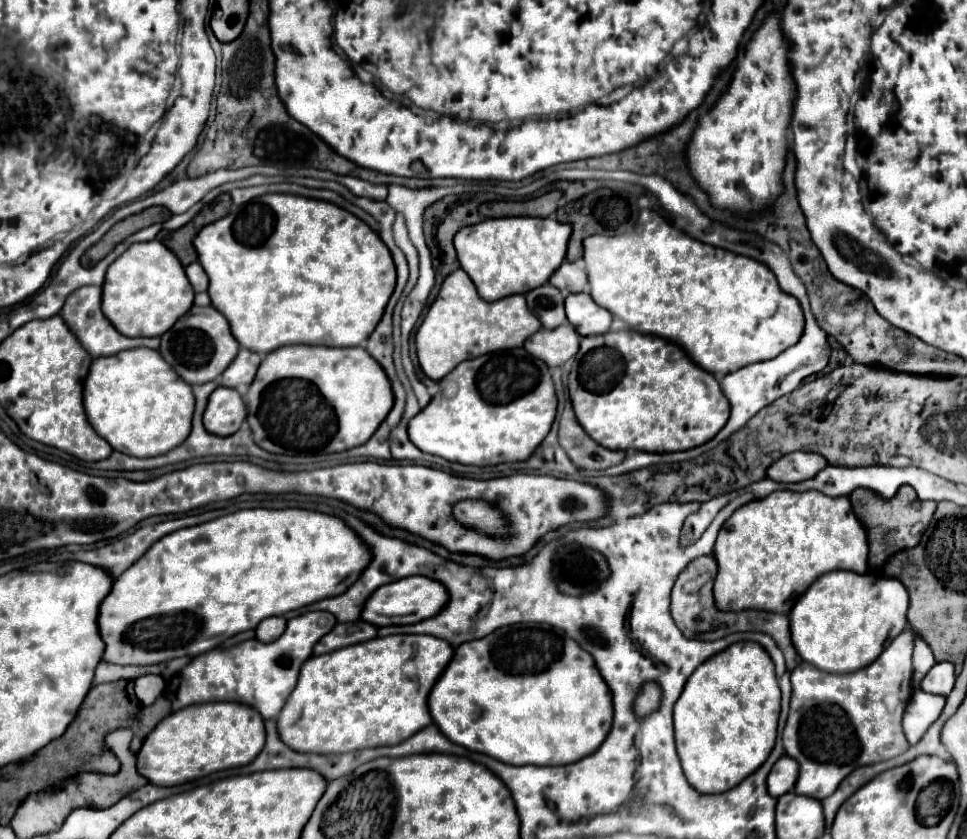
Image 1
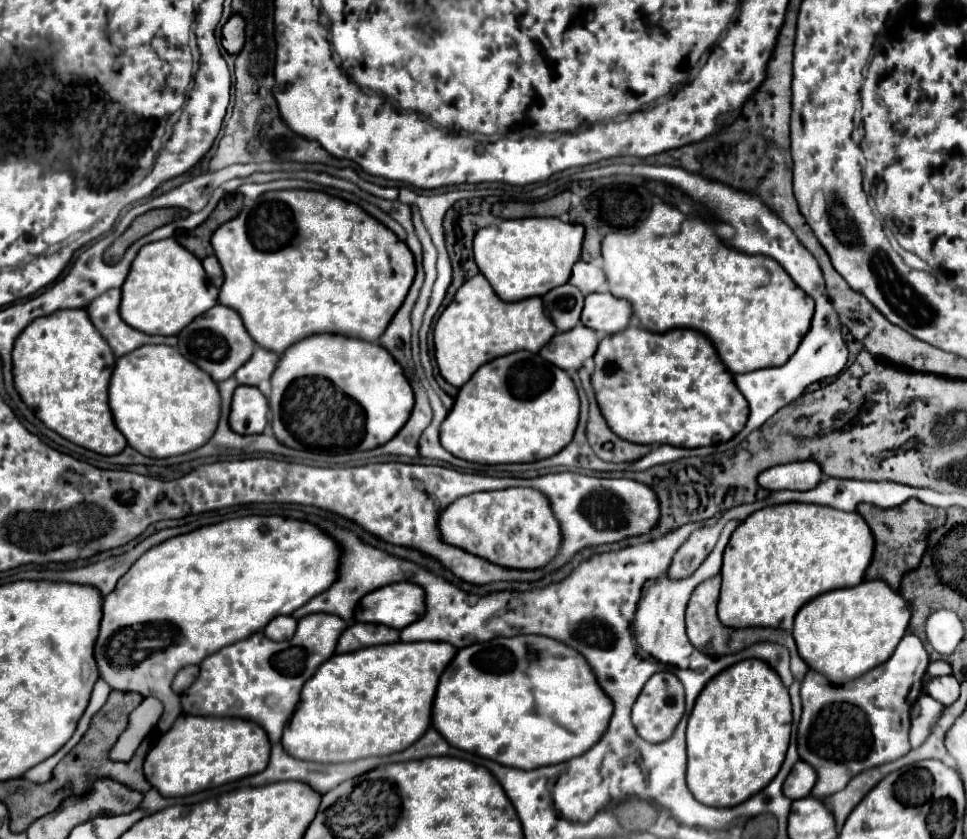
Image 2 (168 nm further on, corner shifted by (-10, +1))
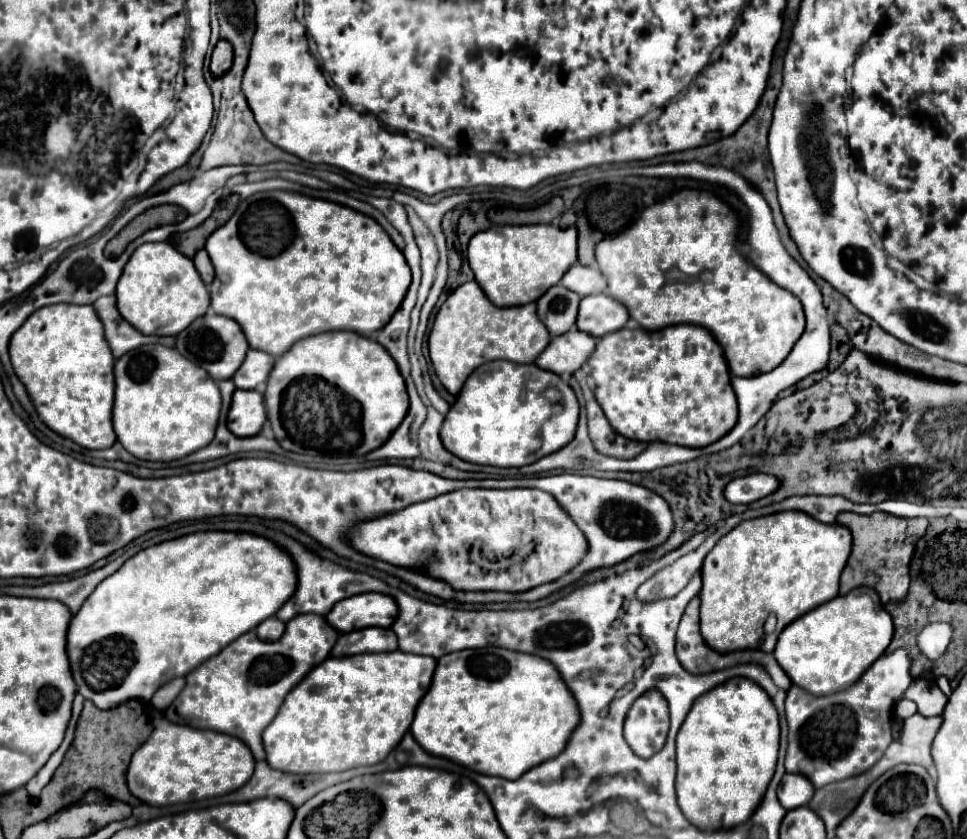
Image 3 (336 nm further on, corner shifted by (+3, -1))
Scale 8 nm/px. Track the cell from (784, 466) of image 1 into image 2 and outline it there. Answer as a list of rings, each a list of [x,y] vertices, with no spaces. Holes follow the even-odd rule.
[[[792,462],[764,470],[758,476],[758,486],[768,492],[778,490],[810,490],[822,480],[822,470],[816,462]]]

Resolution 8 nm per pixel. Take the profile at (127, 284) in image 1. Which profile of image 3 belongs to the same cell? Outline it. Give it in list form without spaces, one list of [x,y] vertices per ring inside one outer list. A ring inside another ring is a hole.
[[[167,242],[143,244],[131,254],[115,296],[121,316],[133,328],[153,336],[175,336],[209,308],[209,290],[199,278],[193,260],[181,256]]]

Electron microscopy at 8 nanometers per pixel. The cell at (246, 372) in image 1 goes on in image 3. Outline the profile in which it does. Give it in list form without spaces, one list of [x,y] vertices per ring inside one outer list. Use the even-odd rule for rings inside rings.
[[[249,350],[241,368],[233,374],[233,382],[237,388],[245,388],[251,390],[255,388],[259,382],[265,382],[269,376],[269,370],[273,368],[275,358],[269,356],[267,352],[261,350]]]

